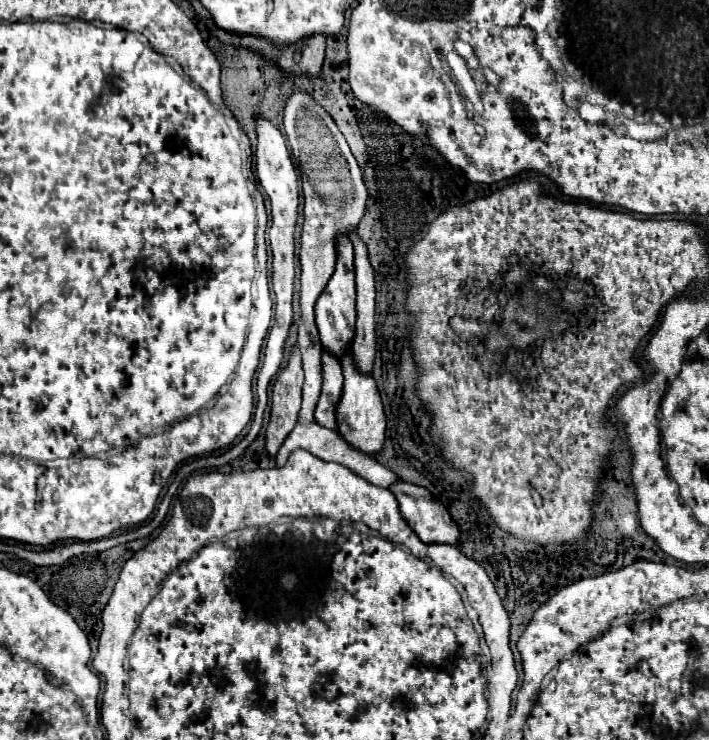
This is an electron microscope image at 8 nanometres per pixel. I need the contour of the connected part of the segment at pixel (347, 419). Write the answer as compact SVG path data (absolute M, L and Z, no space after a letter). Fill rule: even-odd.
M347 350L341 356L341 368L343 368L345 384L343 384L341 400L339 400L337 408L335 408L335 418L337 418L339 432L355 448L365 450L367 454L375 454L375 452L381 450L383 438L385 438L385 414L383 414L383 404L381 404L375 380L373 380L373 376L355 370L357 364L355 364L355 358L353 358L351 350Z

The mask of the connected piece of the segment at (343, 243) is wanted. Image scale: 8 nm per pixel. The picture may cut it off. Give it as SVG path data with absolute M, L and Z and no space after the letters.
M339 236L335 244L337 264L335 272L327 282L327 288L315 302L315 322L319 328L319 338L325 350L331 350L335 356L341 356L349 346L355 332L355 274L353 274L353 246L347 236Z

